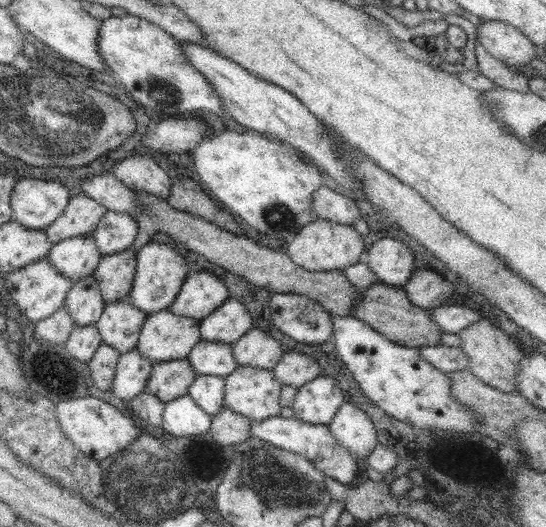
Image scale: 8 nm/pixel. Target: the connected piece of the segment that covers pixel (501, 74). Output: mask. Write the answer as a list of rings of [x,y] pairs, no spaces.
[[[475,41],[475,49],[477,69],[479,69],[481,75],[485,75],[485,77],[495,82],[497,86],[505,89],[519,90],[520,93],[530,92],[530,76],[528,72],[514,72],[510,70],[507,64],[503,64],[499,59],[487,53],[487,50],[479,41]]]

